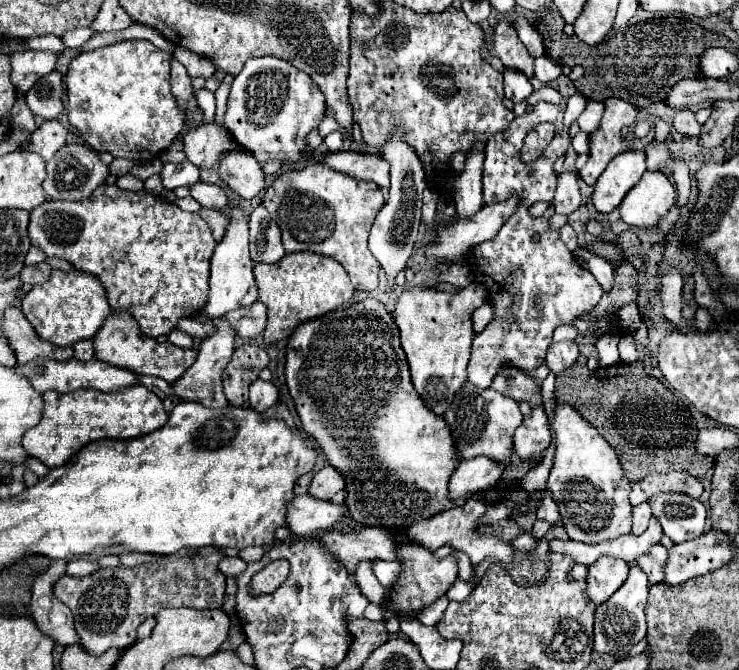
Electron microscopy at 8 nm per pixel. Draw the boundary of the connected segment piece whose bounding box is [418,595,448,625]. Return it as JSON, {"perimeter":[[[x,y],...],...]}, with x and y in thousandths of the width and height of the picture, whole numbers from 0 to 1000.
{"perimeter":[[[601,888],[601,891],[593,891],[585,903],[574,906],[574,909],[566,915],[566,927],[574,930],[574,933],[590,933],[593,924],[598,921],[604,903],[606,903],[606,891],[604,891],[604,888]]]}

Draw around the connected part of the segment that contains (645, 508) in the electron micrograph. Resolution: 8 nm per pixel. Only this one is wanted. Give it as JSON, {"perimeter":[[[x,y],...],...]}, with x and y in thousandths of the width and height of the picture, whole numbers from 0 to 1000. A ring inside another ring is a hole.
{"perimeter":[[[869,751],[869,754],[858,757],[858,763],[855,763],[855,796],[858,799],[871,796],[871,790],[877,787],[880,772],[882,772],[882,763],[880,763],[877,751]]]}

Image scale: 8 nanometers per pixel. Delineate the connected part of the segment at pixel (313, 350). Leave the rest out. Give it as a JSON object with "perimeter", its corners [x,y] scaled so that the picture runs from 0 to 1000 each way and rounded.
{"perimeter":[[[493,446],[484,452],[476,452],[471,458],[460,458],[449,467],[441,467],[438,473],[428,473],[422,479],[414,479],[409,485],[403,485],[392,506],[390,506],[390,518],[387,518],[387,575],[390,584],[401,601],[401,616],[409,628],[409,640],[419,649],[428,652],[430,667],[438,673],[444,691],[449,697],[455,697],[457,703],[465,706],[468,715],[468,730],[471,730],[471,760],[474,760],[474,772],[495,787],[501,784],[520,784],[520,787],[552,787],[558,784],[563,775],[579,775],[587,772],[595,763],[612,760],[617,754],[625,754],[631,745],[609,748],[606,745],[606,715],[617,700],[617,670],[614,670],[614,658],[612,649],[606,643],[606,634],[598,622],[590,622],[587,616],[579,613],[579,607],[574,604],[574,599],[566,593],[566,587],[558,578],[555,569],[555,554],[552,554],[552,542],[549,542],[549,530],[541,518],[541,506],[539,506],[539,488],[533,482],[533,476],[528,473],[528,467],[522,464],[522,458],[509,449],[509,446]]]}

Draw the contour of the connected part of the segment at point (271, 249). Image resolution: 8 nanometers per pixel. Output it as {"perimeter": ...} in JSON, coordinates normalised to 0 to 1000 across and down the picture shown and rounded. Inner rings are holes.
{"perimeter":[[[352,306],[338,321],[338,384],[344,393],[376,393],[387,381],[379,342]]]}

